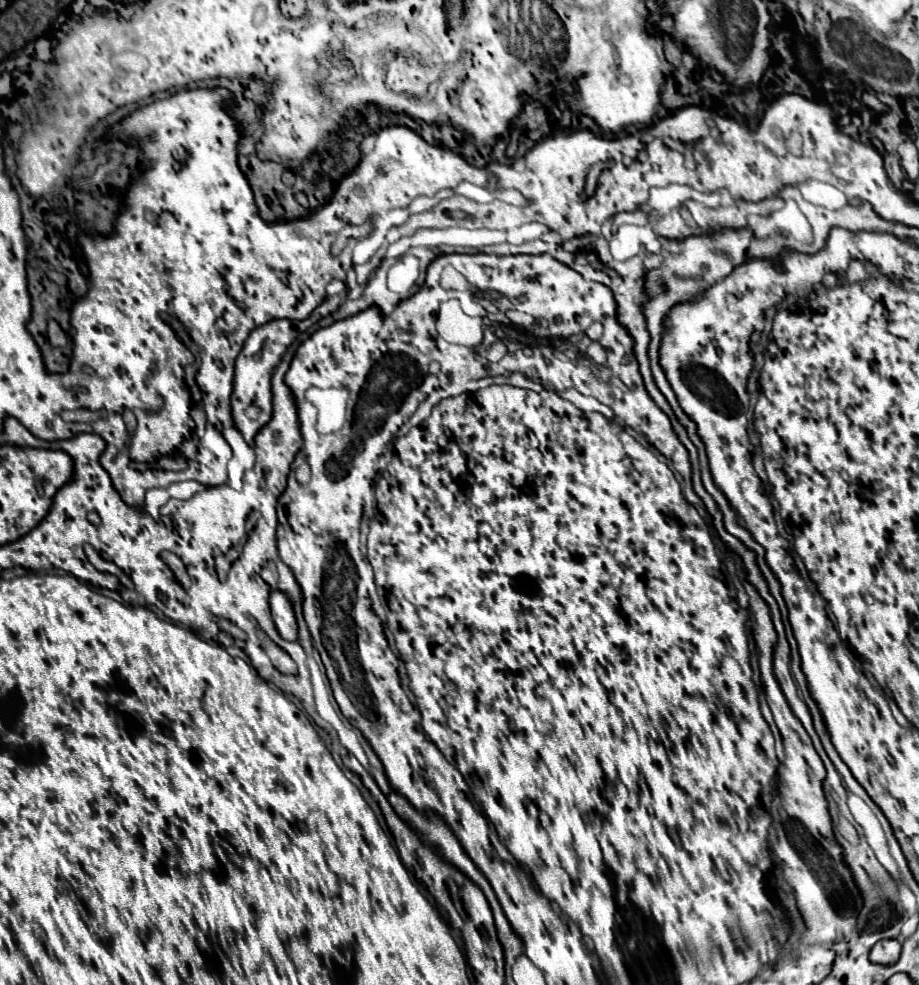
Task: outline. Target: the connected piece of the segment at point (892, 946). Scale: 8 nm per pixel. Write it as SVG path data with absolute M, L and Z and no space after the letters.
M884 938L878 940L870 952L870 960L878 962L878 964L892 964L894 960L898 960L900 956L900 948L902 944L896 938Z

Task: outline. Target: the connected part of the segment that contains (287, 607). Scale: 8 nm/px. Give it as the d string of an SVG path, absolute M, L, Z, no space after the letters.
M282 590L270 592L270 610L272 610L272 606L274 606L272 620L274 620L280 636L284 640L296 640L298 626L296 626L296 616L294 616L294 606L292 606L290 596Z

